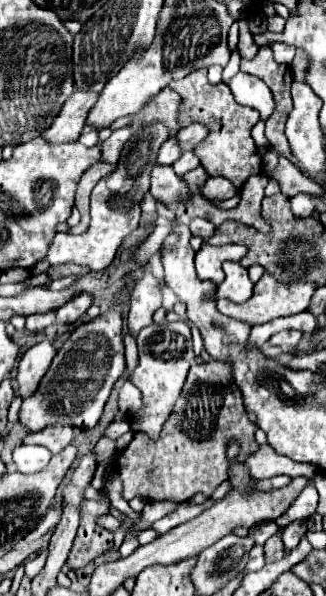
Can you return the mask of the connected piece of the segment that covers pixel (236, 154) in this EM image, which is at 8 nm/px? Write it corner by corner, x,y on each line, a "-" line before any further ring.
206,69
192,71
184,79
172,81
168,87
178,91
182,99
186,99
182,127
196,123
196,121
210,125
210,135
194,149
194,153
198,155
202,167
206,169
210,177
224,177
232,181
236,187
242,187
250,175
262,171
262,161
256,155
256,143
250,135
252,127
260,119
258,111
254,111
252,107
238,105
228,85
218,83
212,87
210,81
206,79

